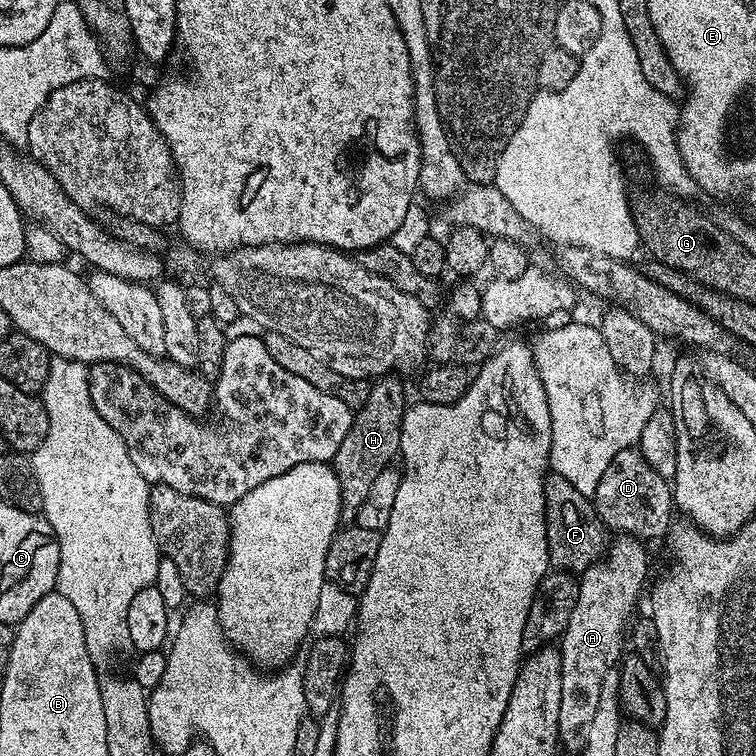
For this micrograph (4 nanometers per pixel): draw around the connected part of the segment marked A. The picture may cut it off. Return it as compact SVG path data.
M617 535L609 543L602 559L579 577L578 602L574 602L574 614L570 614L570 622L558 641L562 664L562 702L559 703L558 730L564 748L566 746L576 750L581 747L582 733L598 711L605 673L617 667L621 659L620 647L626 644L625 632L634 616L632 607L648 580L648 552L644 548L647 548L645 541L637 537Z

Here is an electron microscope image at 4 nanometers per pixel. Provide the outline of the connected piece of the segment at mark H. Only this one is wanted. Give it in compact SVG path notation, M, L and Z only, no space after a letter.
M389 374L379 377L369 387L366 402L355 409L350 430L346 438L342 438L342 446L338 446L338 454L334 454L330 461L342 490L344 508L340 512L341 521L355 521L358 506L362 506L371 484L377 480L378 474L382 474L384 468L399 457L402 418L406 407L404 384L399 379L403 380L399 375Z

